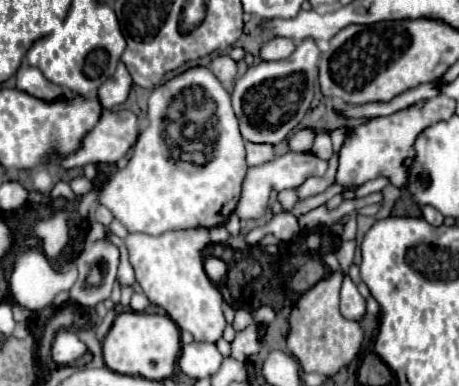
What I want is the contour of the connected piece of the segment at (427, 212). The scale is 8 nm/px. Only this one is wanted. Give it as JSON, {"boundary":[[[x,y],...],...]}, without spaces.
{"boundary":[[[421,207],[421,211],[423,211],[423,219],[429,223],[429,225],[433,225],[433,227],[439,227],[439,225],[443,225],[443,215],[441,213],[437,213],[437,209],[429,209],[429,207]]]}

